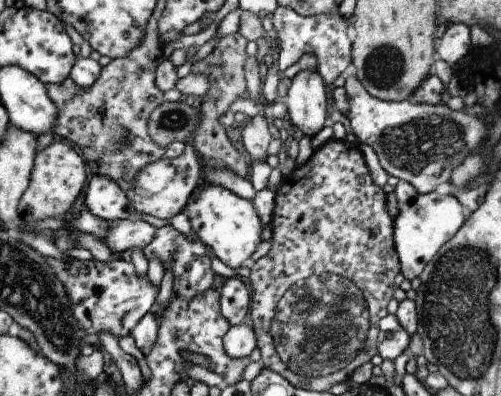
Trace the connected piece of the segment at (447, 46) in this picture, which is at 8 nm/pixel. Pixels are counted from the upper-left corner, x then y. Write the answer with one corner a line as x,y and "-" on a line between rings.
451,24
446,27
441,39
436,40
437,59
443,59
450,65
462,60
471,48
469,26
465,24

